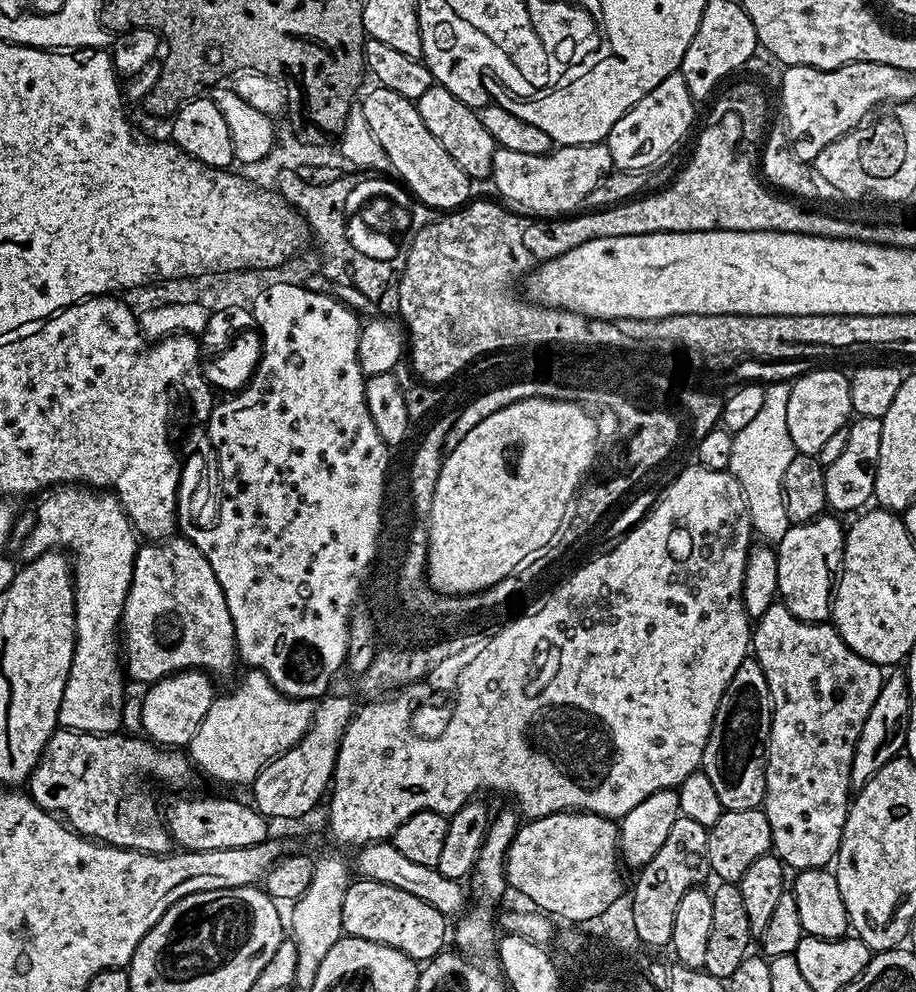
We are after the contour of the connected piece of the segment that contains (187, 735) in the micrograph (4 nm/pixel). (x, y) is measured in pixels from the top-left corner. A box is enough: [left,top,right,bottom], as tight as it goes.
[140,669,216,747]

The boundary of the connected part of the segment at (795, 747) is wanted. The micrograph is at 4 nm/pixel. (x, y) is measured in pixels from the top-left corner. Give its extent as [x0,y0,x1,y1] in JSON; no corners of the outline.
[750,602,885,869]

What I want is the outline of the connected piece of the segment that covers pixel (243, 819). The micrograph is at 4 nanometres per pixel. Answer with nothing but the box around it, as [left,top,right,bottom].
[166,796,269,852]

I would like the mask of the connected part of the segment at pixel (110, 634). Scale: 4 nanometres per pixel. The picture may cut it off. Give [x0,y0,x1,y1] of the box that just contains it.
[23,486,138,734]

